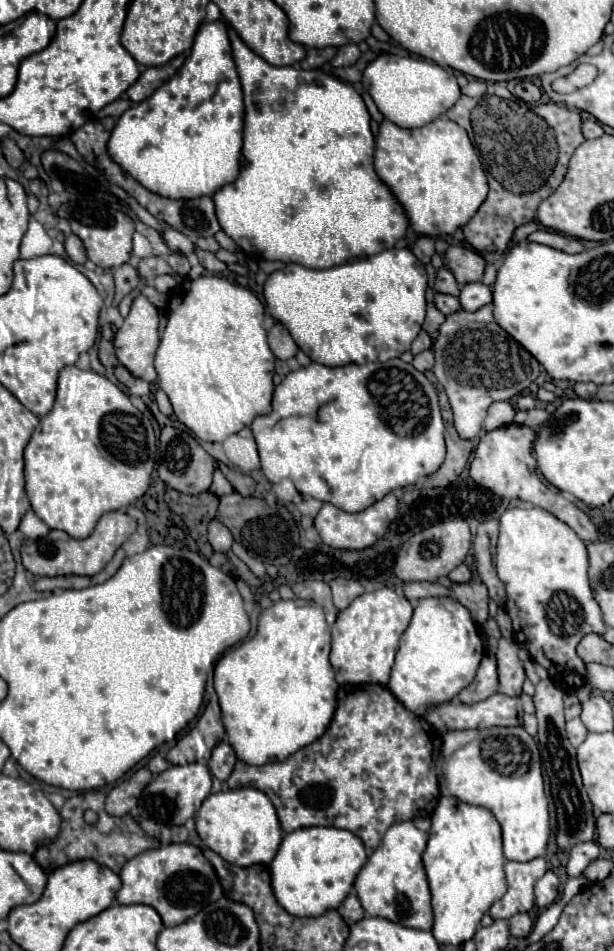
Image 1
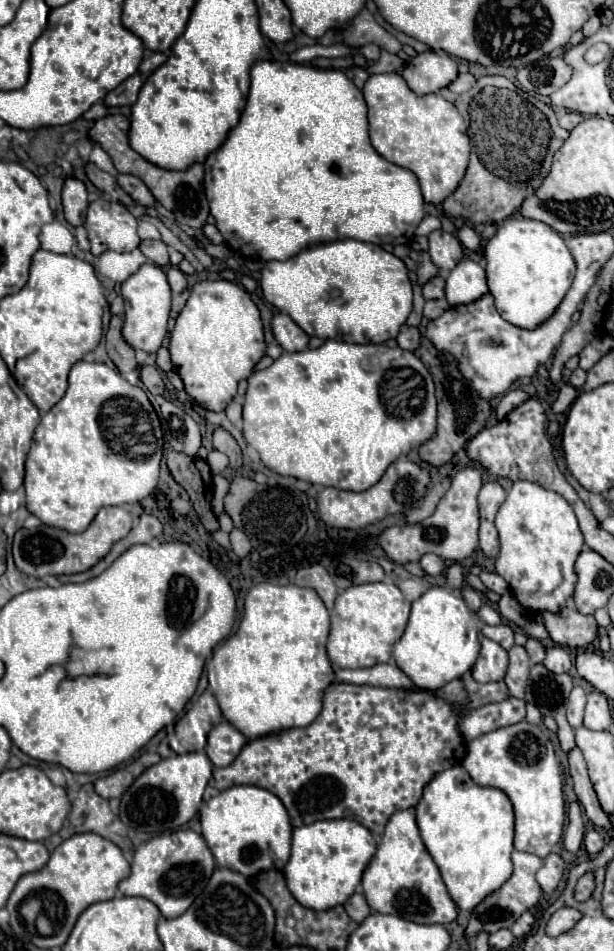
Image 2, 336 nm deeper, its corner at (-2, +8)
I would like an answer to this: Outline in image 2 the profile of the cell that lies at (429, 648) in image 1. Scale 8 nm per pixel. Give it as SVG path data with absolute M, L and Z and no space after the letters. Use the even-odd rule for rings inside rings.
M432 587L412 603L408 627L400 641L394 643L396 665L420 689L440 689L452 679L460 679L472 669L480 653L478 617L466 607L464 599L448 587Z

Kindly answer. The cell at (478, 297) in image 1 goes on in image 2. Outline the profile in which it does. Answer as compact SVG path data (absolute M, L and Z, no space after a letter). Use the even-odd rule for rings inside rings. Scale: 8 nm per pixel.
M462 259L446 279L446 299L450 305L462 305L478 301L488 293L486 273L472 259Z

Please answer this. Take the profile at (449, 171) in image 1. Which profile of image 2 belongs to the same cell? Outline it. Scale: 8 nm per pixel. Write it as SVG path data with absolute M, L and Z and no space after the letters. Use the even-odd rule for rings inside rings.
M398 73L370 75L362 93L368 103L374 149L386 161L406 167L418 177L426 203L444 203L456 191L462 175L466 175L470 161L470 139L458 109L436 93L416 97Z

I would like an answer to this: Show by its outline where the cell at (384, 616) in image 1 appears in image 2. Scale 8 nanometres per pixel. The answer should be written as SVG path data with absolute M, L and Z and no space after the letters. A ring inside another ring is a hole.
M364 583L344 589L332 611L332 629L328 635L327 654L332 667L362 669L386 663L392 655L392 645L406 629L410 601L394 583Z

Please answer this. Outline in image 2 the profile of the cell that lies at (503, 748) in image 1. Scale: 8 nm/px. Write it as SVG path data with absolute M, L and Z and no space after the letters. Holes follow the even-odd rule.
M520 721L484 733L468 743L462 765L470 773L474 783L482 787L496 787L508 795L514 805L516 817L514 847L518 851L534 853L544 859L560 841L566 821L560 765L556 761L554 745L546 737L544 729L540 725Z

